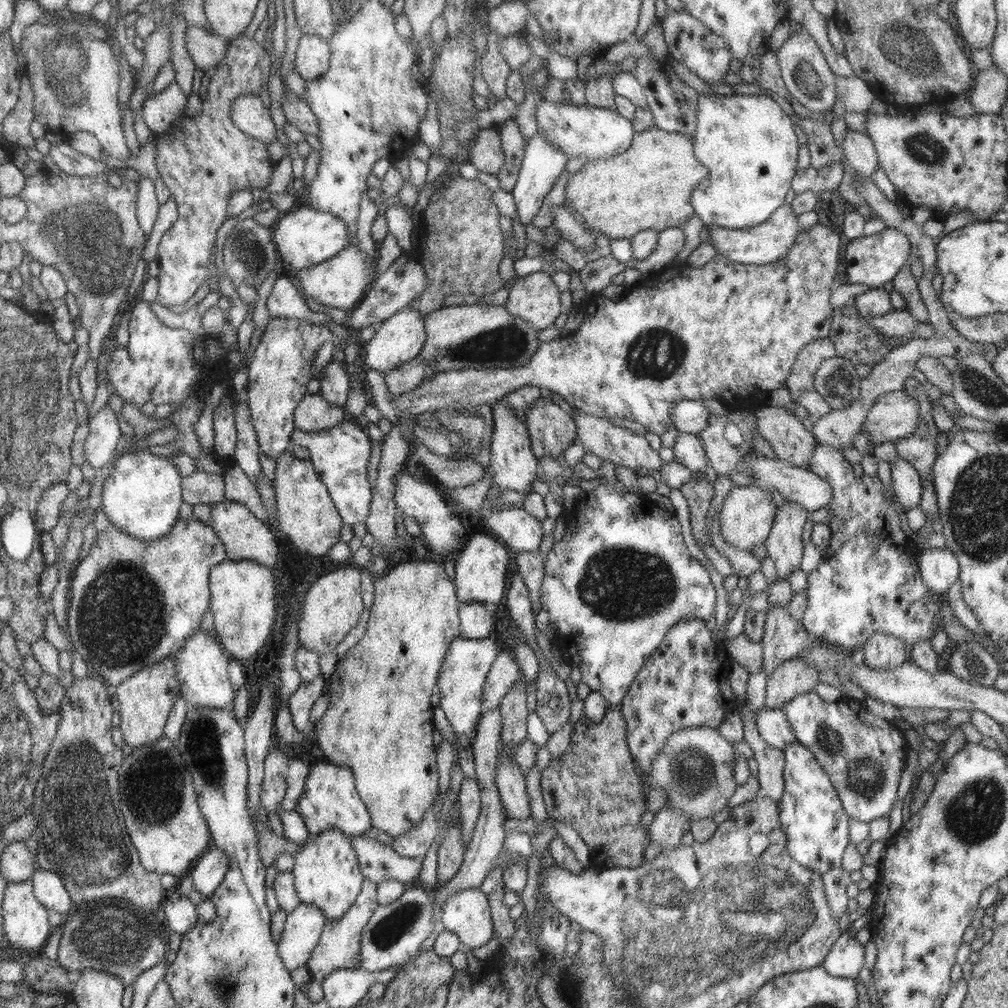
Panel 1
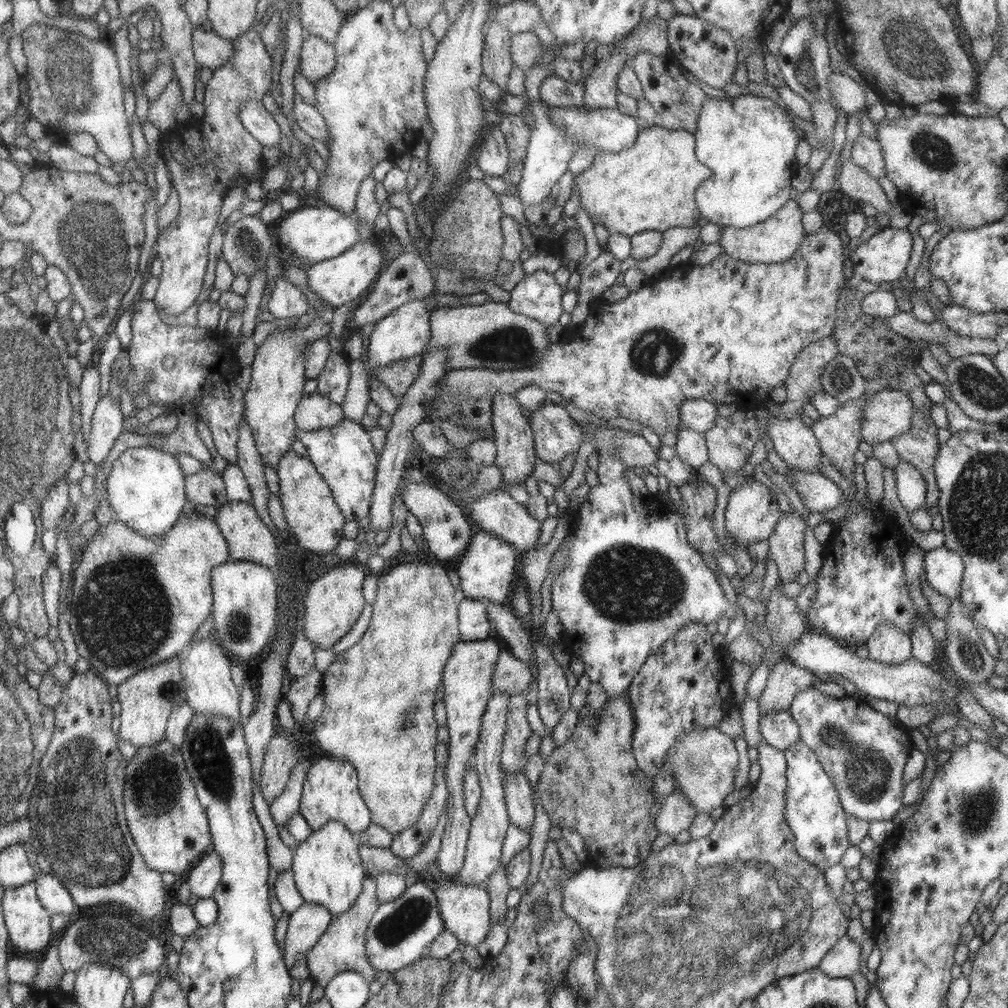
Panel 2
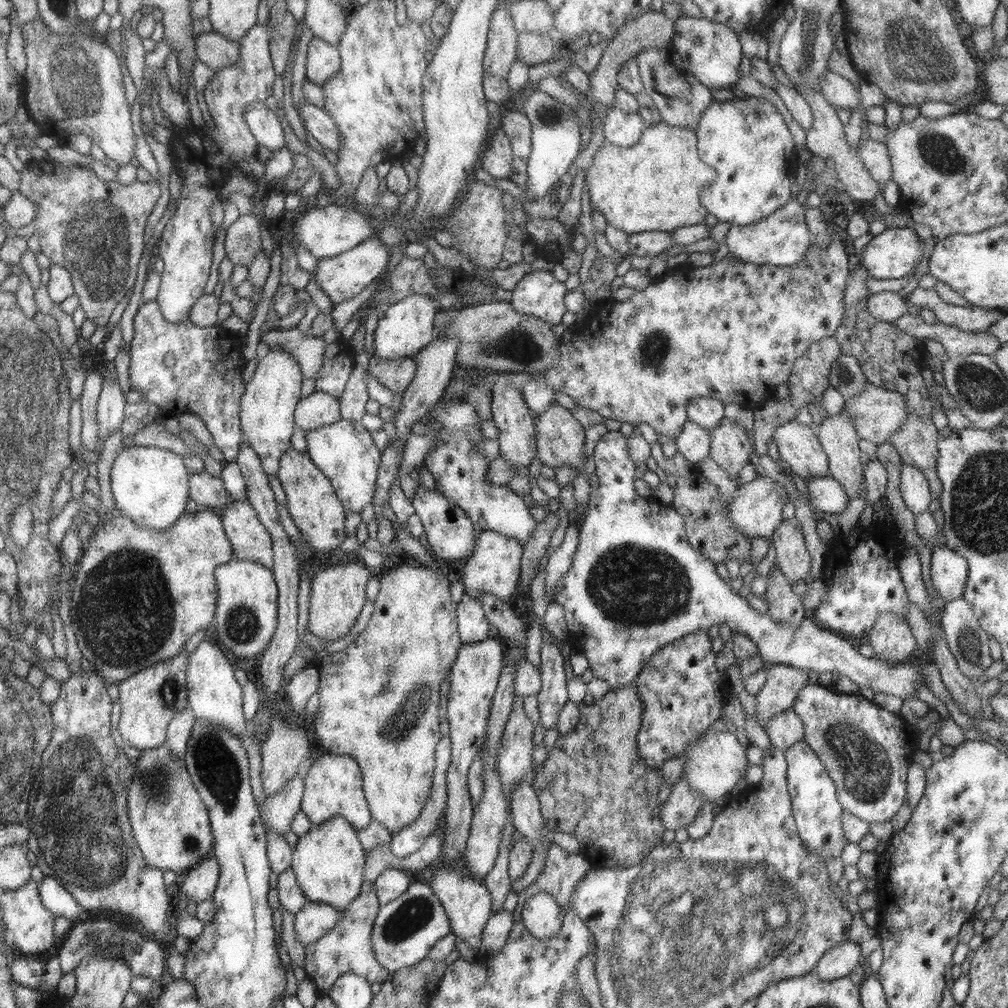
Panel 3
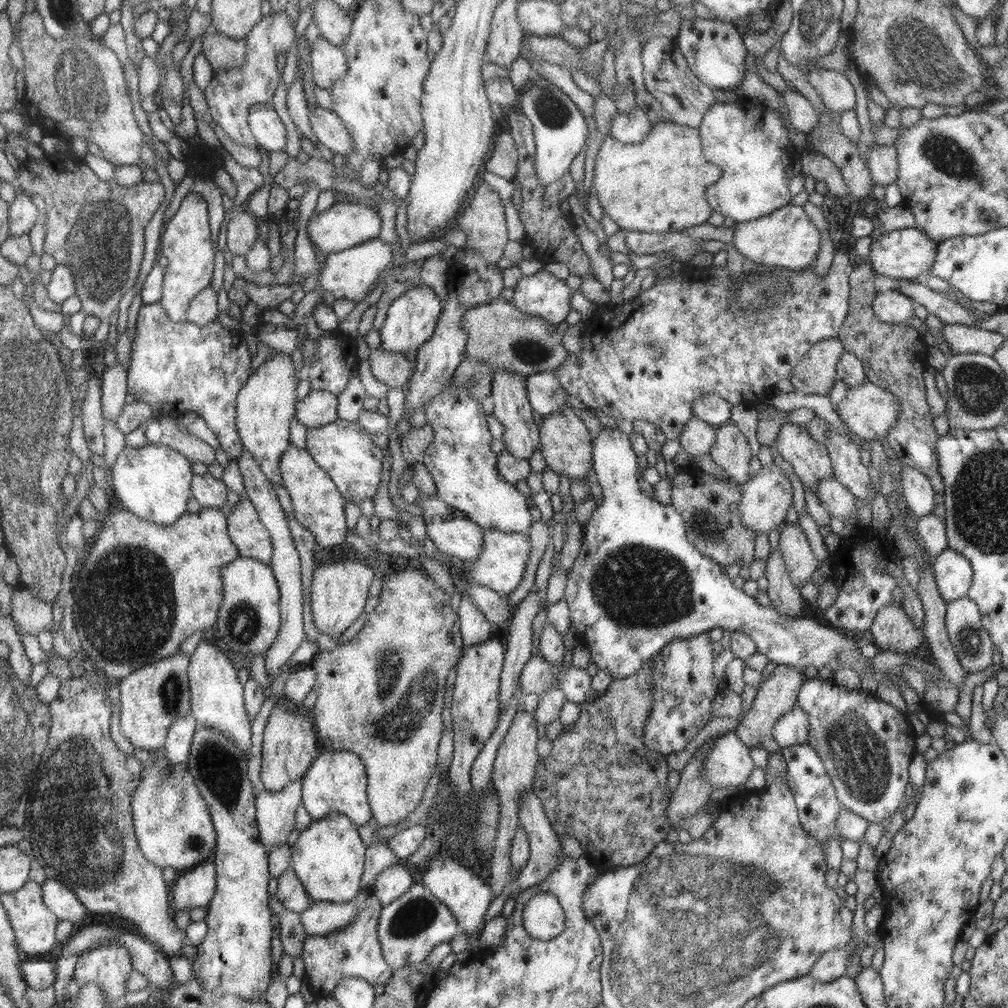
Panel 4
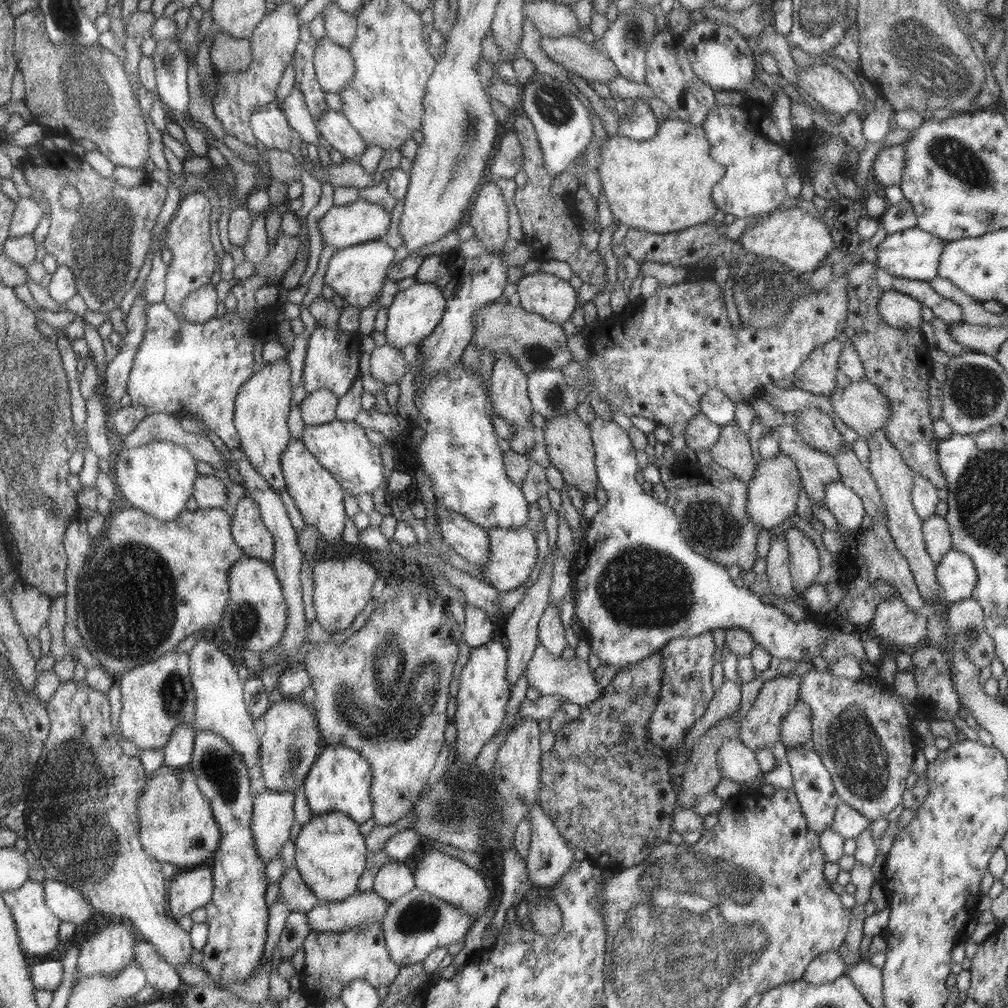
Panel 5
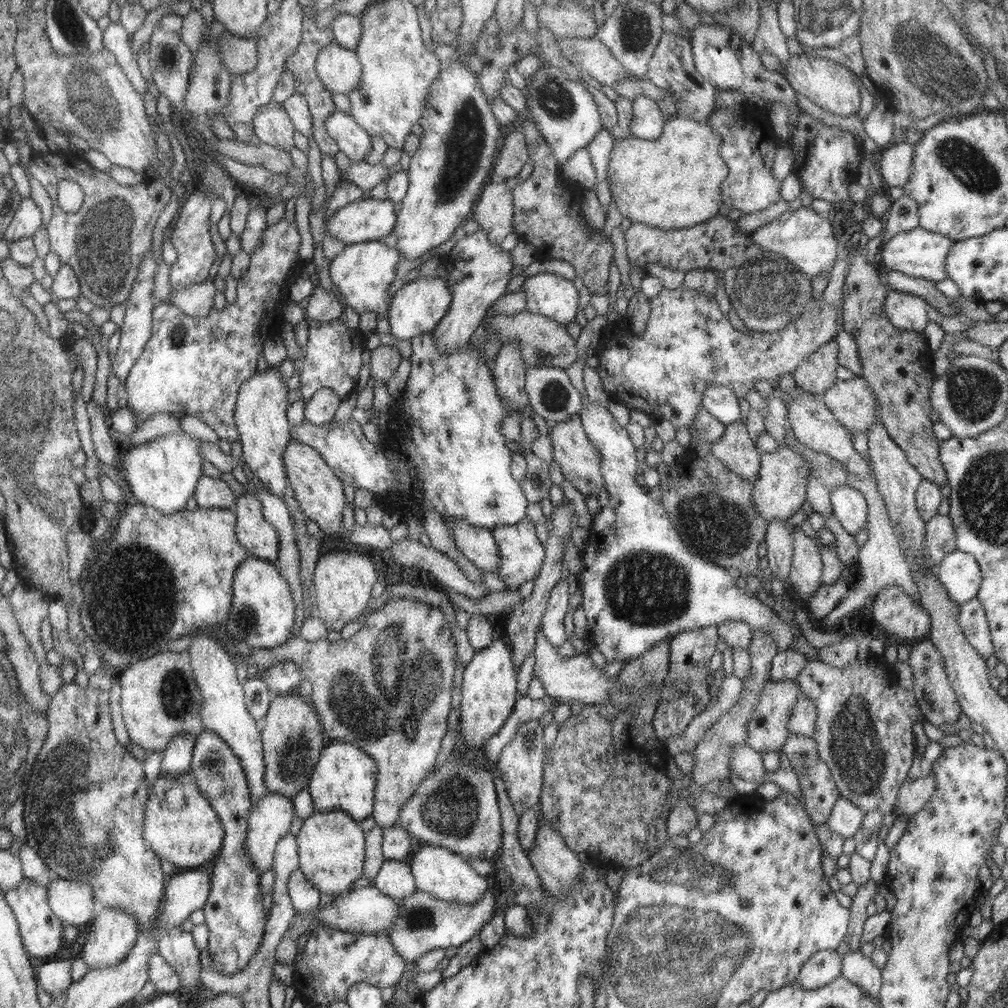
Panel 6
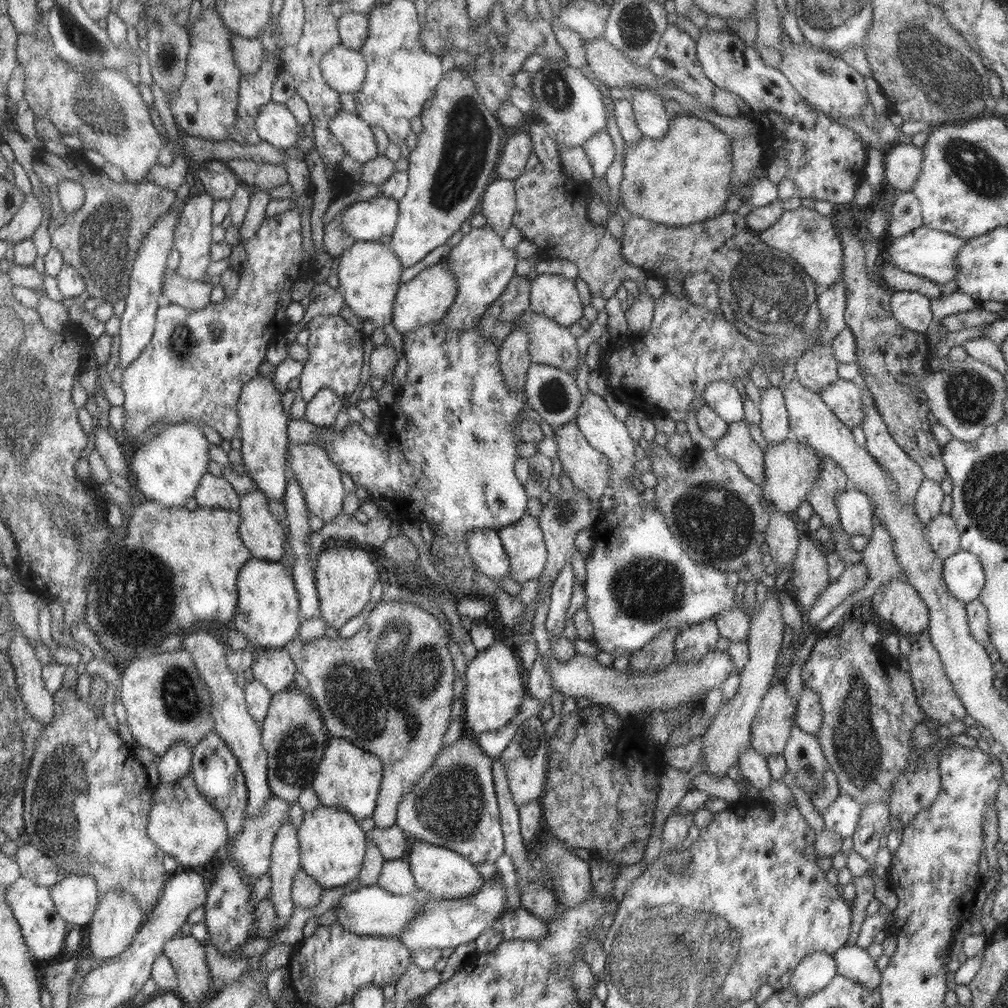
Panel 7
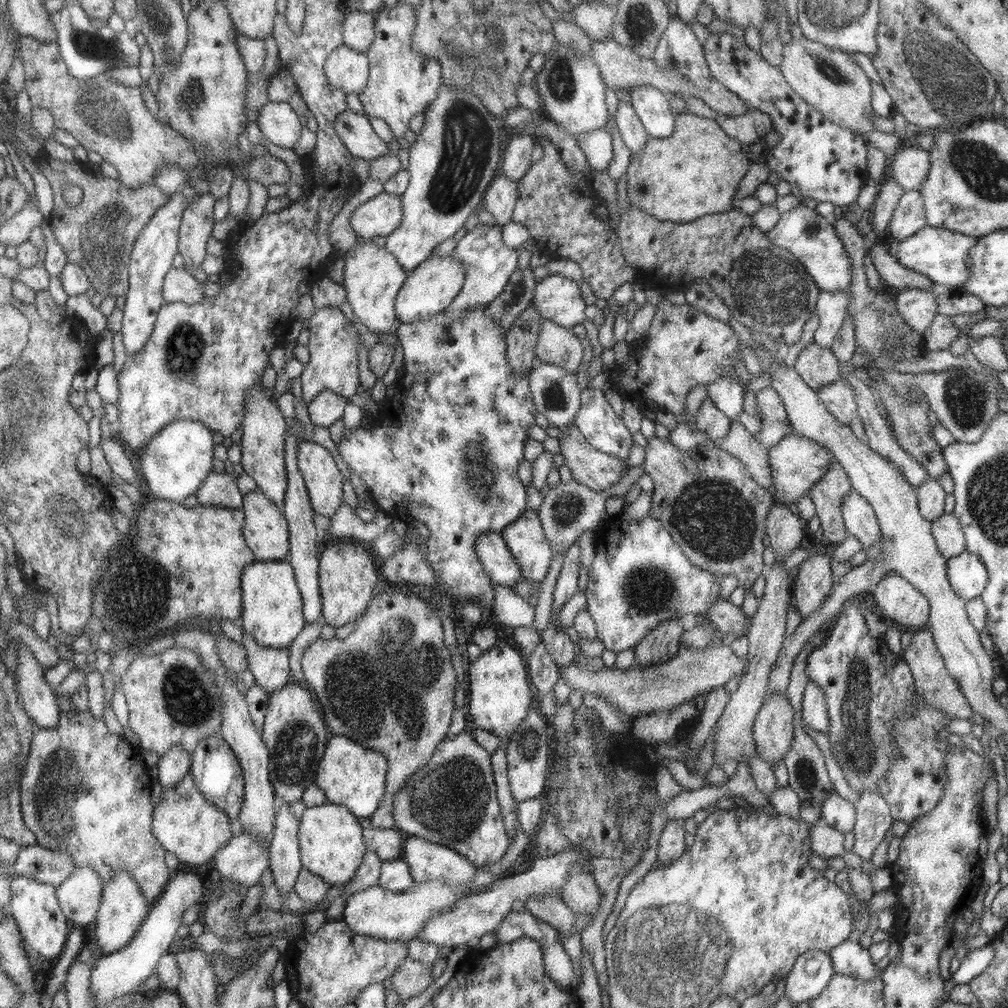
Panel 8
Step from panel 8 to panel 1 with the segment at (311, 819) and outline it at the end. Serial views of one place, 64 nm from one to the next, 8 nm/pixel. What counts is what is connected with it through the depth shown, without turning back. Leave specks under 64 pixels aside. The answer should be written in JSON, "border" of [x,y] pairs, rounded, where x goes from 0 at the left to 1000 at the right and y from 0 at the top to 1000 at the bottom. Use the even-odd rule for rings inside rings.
{"border":[[[324,821],[311,833],[302,835],[291,850],[293,858],[289,866],[296,891],[302,897],[315,899],[323,908],[323,915],[339,910],[352,897],[360,881],[361,867],[349,833],[339,823]]]}

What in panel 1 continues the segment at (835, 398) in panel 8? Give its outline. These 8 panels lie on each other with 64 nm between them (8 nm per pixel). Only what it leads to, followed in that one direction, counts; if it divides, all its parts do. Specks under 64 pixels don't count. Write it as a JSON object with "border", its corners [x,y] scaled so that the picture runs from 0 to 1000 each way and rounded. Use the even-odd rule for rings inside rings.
{"border":[[[898,387],[879,389],[868,395],[868,400],[862,405],[856,425],[866,438],[885,438],[887,439],[901,435],[912,424],[912,398]]]}

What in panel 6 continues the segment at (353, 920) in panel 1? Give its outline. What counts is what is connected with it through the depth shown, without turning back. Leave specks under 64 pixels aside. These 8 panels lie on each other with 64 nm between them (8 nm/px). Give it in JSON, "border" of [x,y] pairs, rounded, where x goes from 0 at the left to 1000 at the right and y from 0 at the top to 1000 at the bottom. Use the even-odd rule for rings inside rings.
{"border":[[[317,917],[309,924],[302,940],[299,950],[291,956],[294,959],[291,977],[306,998],[325,999],[343,993],[349,980],[359,975],[377,982],[391,979],[408,959],[401,948],[393,944],[393,938],[383,924],[355,927]]]}

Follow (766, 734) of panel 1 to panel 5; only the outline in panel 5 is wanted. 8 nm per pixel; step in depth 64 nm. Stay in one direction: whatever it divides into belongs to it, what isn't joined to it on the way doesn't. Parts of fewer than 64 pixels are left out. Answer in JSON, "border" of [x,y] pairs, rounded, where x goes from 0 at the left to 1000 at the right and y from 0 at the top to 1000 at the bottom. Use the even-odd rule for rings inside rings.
{"border":[[[796,693],[781,708],[776,716],[777,736],[779,741],[804,738],[806,731],[807,705]]]}

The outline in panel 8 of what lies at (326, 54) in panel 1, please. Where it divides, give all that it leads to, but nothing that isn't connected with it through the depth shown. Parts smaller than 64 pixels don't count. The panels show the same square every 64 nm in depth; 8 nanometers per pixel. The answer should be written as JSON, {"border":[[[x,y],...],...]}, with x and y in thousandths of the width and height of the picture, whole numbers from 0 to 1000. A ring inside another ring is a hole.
{"border":[[[337,46],[325,58],[323,74],[329,85],[343,94],[357,93],[365,81],[367,63],[362,53]]]}

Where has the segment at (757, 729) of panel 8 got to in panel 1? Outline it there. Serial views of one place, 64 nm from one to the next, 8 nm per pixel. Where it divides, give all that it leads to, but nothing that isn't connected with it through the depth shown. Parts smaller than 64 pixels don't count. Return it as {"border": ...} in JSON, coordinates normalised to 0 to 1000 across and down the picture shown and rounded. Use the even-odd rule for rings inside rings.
{"border":[[[798,654],[777,657],[761,675],[758,703],[775,703],[794,688],[808,686],[812,679],[812,664]]]}

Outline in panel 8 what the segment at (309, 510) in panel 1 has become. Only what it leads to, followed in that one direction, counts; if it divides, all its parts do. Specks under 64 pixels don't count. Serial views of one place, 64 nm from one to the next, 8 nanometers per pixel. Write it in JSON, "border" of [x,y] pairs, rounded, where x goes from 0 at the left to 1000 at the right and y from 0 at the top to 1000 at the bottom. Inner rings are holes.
{"border":[[[300,437],[295,442],[296,467],[302,473],[302,481],[308,493],[308,503],[313,511],[319,513],[329,513],[334,509],[339,501],[339,470],[333,464],[331,452],[325,448],[321,442],[312,439],[312,438]]]}

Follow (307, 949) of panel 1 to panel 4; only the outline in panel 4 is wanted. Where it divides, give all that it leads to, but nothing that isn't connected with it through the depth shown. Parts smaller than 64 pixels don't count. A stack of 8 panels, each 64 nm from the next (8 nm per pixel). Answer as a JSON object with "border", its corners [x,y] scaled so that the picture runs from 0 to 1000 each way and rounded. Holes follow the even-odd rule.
{"border":[[[352,893],[345,897],[312,894],[297,907],[298,915],[306,930],[322,929],[352,914],[355,903]]]}

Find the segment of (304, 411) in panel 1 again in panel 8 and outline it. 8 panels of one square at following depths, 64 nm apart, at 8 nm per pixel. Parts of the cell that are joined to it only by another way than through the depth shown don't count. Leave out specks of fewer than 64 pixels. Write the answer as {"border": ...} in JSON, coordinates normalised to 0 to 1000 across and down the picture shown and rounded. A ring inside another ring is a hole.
{"border":[[[319,388],[305,400],[308,417],[313,423],[325,425],[338,417],[345,397],[329,388]]]}

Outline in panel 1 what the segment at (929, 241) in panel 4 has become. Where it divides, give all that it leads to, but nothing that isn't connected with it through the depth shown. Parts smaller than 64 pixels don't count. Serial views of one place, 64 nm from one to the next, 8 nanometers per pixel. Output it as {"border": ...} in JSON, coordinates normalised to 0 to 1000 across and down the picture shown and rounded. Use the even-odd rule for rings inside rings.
{"border":[[[881,225],[877,230],[842,239],[839,248],[841,281],[857,282],[863,287],[875,286],[875,282],[883,280],[891,272],[893,266],[899,263],[904,252],[903,246],[904,240],[896,230]]]}

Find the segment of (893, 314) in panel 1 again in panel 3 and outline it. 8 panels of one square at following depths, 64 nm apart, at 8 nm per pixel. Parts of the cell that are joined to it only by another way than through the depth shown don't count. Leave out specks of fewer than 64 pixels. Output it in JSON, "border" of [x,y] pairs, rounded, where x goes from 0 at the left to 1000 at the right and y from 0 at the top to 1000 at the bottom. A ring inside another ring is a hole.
{"border":[[[901,311],[886,320],[893,327],[911,337],[925,335],[925,337],[933,339],[938,344],[941,355],[960,353],[960,351],[978,351],[984,354],[987,346],[994,342],[987,333],[979,329],[954,329],[946,323],[935,321],[933,318],[920,320],[913,312]]]}

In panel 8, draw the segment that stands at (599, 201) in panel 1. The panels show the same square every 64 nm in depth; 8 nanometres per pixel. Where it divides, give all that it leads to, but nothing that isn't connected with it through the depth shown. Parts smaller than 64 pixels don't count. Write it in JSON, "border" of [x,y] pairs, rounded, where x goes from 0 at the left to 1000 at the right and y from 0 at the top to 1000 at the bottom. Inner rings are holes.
{"border":[[[684,112],[675,113],[669,133],[663,137],[643,136],[637,151],[626,155],[621,170],[622,198],[634,204],[635,208],[661,220],[687,220],[702,212],[722,210],[724,206],[729,206],[726,196],[730,192],[732,181],[742,169],[736,150],[736,142],[720,134],[710,120]]]}

